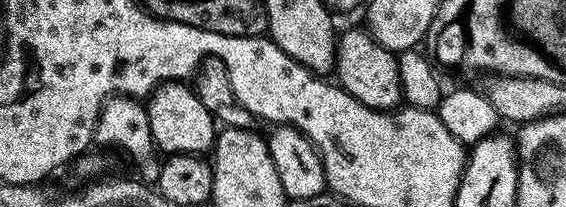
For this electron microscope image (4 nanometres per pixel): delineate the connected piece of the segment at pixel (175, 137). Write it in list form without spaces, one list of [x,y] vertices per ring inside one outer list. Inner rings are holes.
[[[165,81],[164,84],[152,90],[146,101],[146,108],[152,132],[152,143],[159,152],[161,149],[161,154],[204,155],[213,148],[218,132],[217,122],[191,84],[184,81]]]

